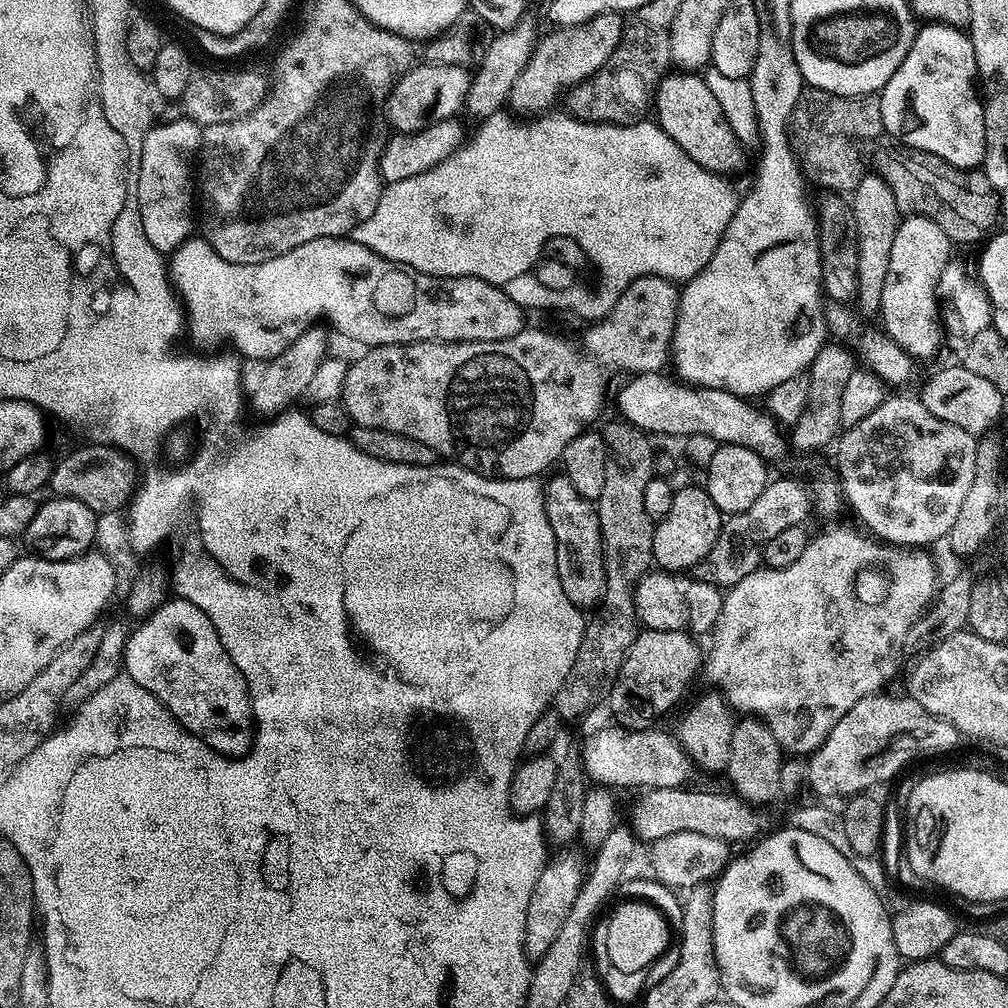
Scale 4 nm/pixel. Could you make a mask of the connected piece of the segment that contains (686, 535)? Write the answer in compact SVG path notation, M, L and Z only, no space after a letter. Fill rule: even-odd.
M677 487L674 503L670 505L666 518L662 518L656 524L654 554L652 555L655 567L677 574L686 573L687 568L688 571L695 569L696 565L702 562L702 558L710 554L710 546L714 546L721 527L722 514L718 506L714 506L714 498L710 498L707 487Z

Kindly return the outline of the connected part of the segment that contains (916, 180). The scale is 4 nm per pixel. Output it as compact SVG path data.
M886 144L877 147L874 172L890 186L901 213L930 218L957 245L983 241L997 227L996 219L1002 216L1000 197L983 171L955 168L929 152Z

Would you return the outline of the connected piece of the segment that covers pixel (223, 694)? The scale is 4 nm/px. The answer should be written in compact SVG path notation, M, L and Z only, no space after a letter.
M168 598L161 608L137 624L140 625L129 631L124 647L123 671L127 679L138 682L140 688L156 697L172 719L177 720L189 736L196 737L207 748L213 748L223 756L245 756L252 749L254 735L252 699L248 697L244 675L238 666L234 666L230 654L226 654L226 646L222 646L222 638L218 638L218 630L214 630L214 622L210 622L210 618L206 618L206 614L202 614L202 610L198 610L198 606L189 600Z

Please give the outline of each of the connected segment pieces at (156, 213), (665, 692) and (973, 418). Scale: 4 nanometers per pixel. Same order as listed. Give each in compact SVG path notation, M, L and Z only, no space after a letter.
M189 118L172 120L169 124L153 127L146 134L140 159L140 190L138 193L138 211L142 218L142 230L146 238L150 238L150 246L154 246L161 254L171 254L186 243L192 232L192 192L194 196L194 168L188 165L188 151L192 148L192 136L188 132L196 132L197 124Z
M644 630L637 635L635 642L630 646L626 658L622 662L622 670L618 670L618 678L614 686L607 693L606 704L612 707L612 716L617 725L628 729L629 732L640 732L643 728L651 728L657 723L659 716L664 716L684 696L688 683L696 676L696 671L702 668L702 652L687 631L674 630Z
M963 366L956 368L940 368L924 384L924 389L918 392L918 398L934 414L934 418L942 418L942 422L950 422L950 426L958 426L962 430L969 432L971 436L983 437L1000 420L1000 415L1004 412L1005 393L997 390L986 378L981 378L978 374L973 374L971 370L966 370Z

